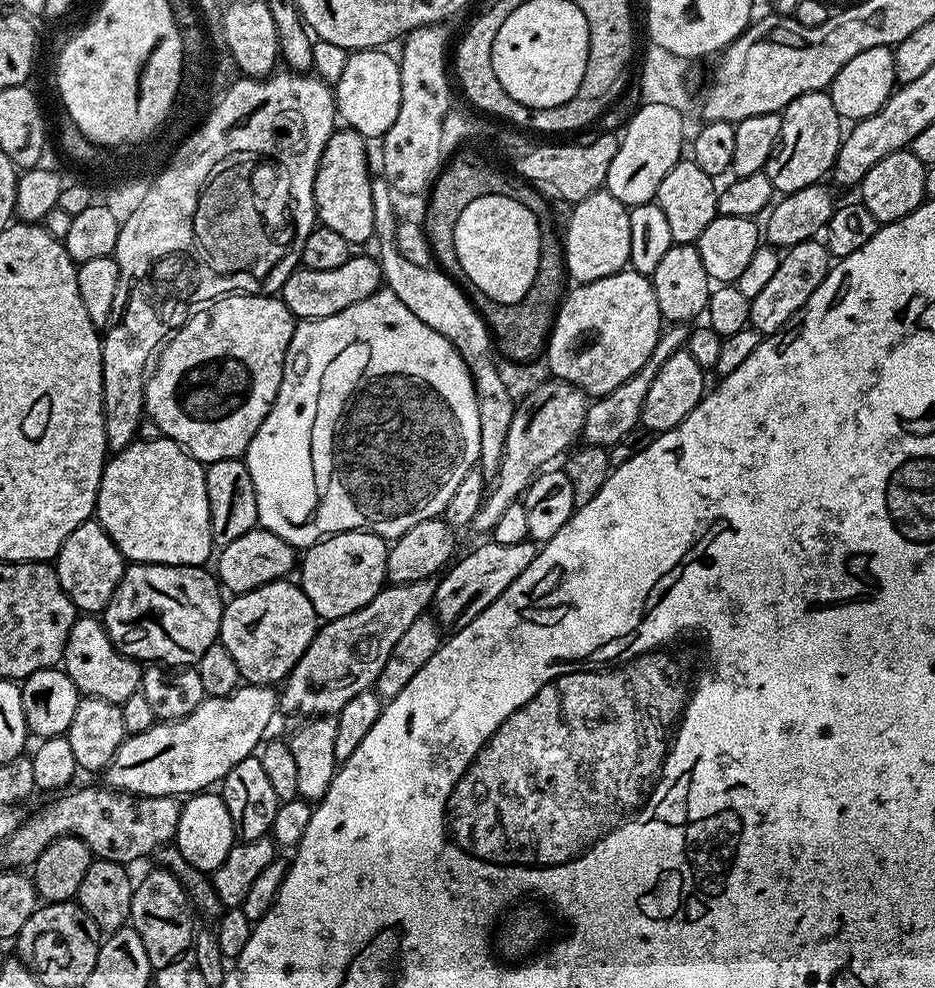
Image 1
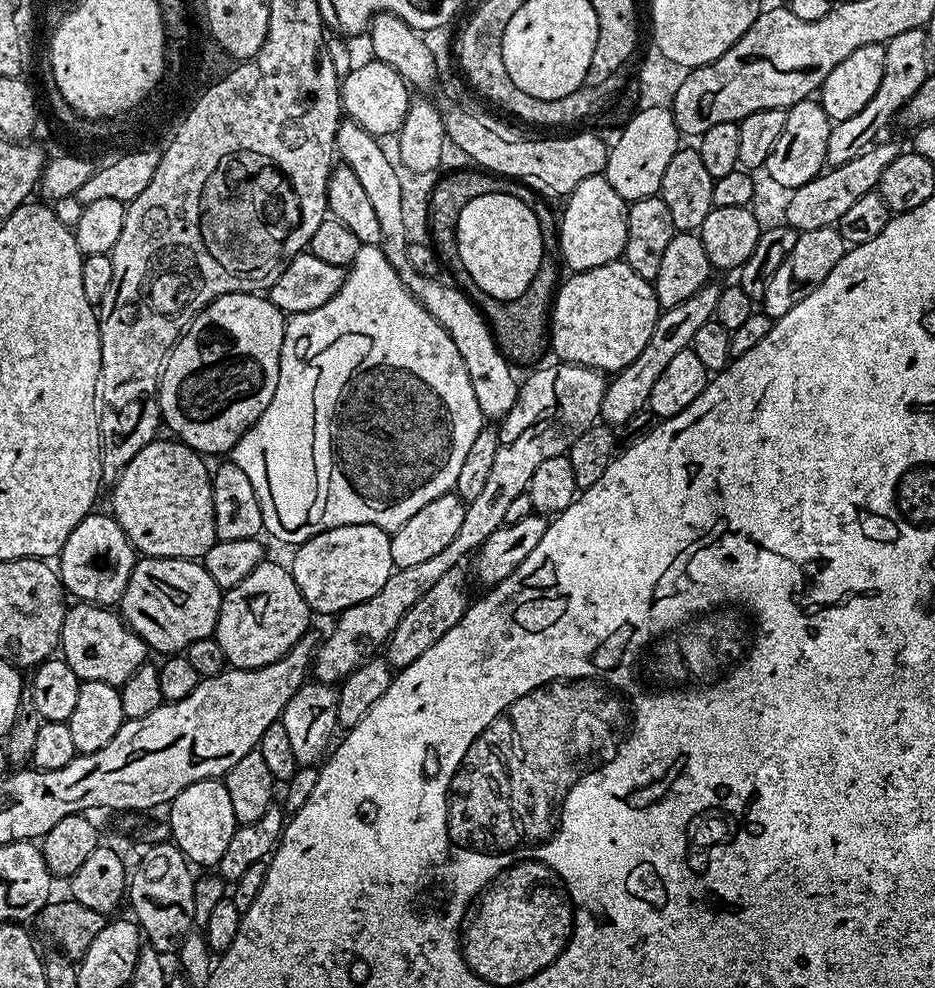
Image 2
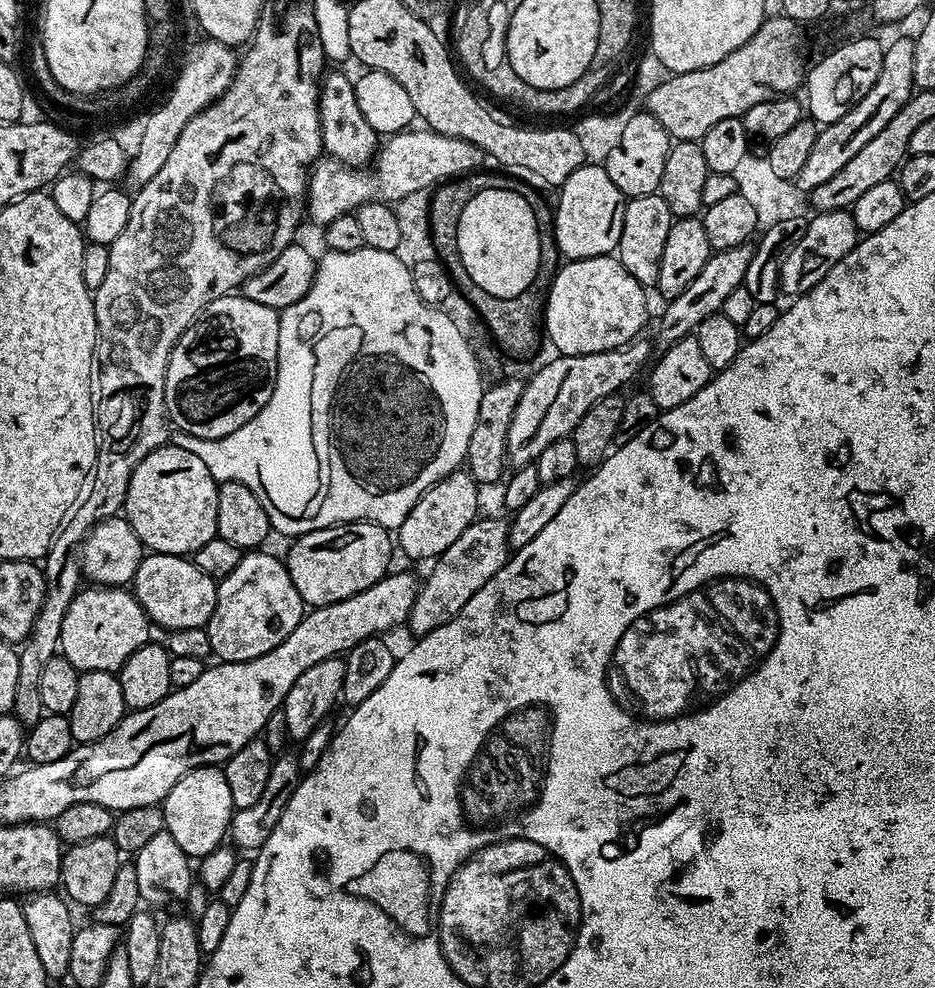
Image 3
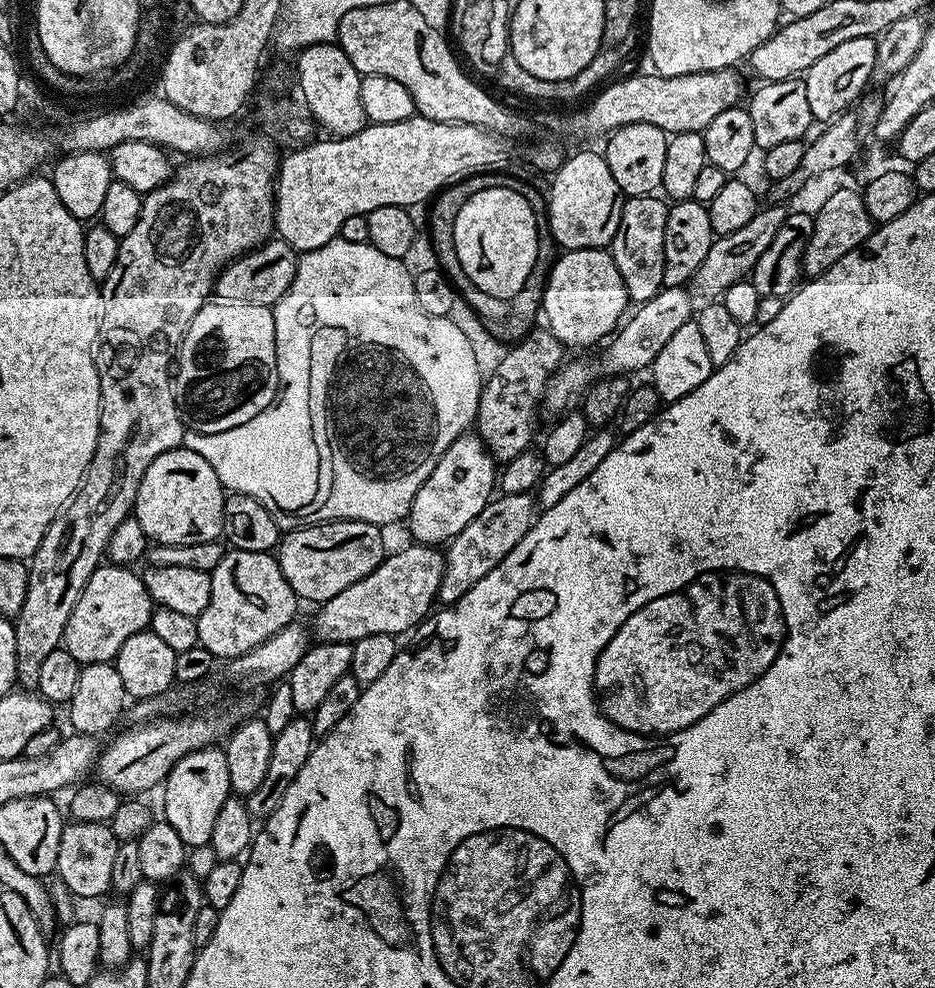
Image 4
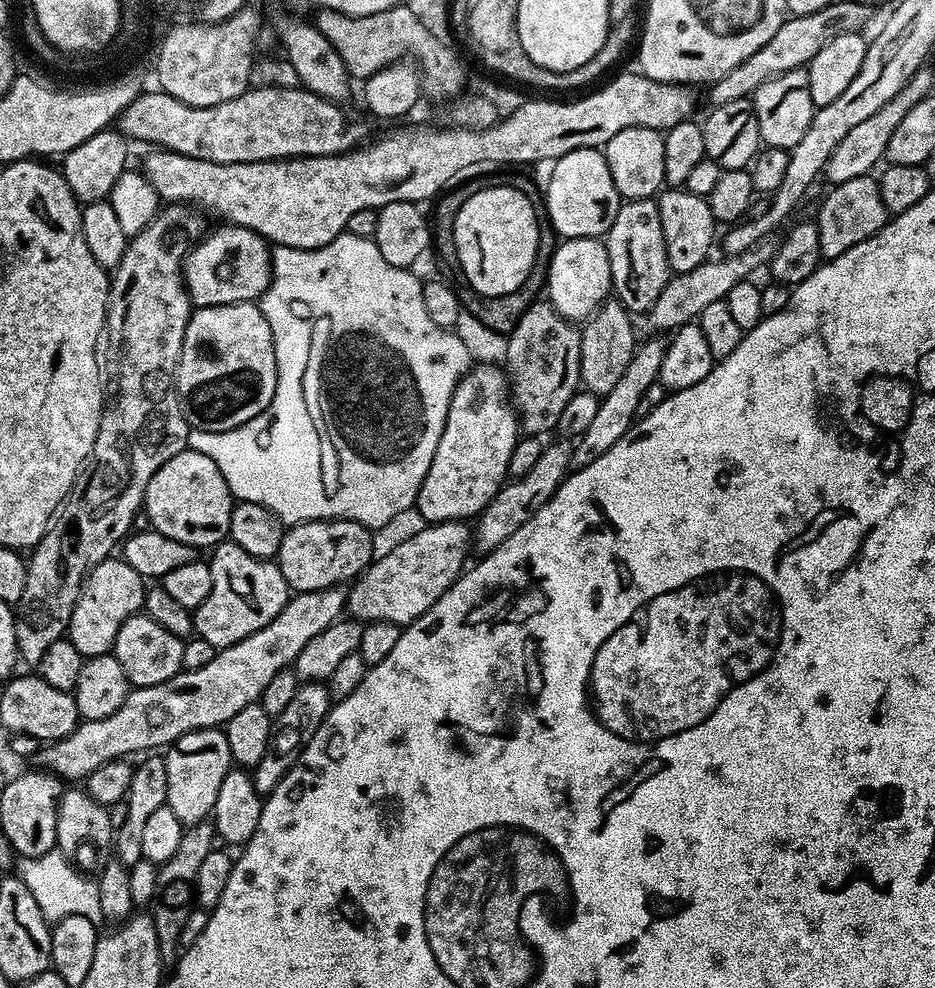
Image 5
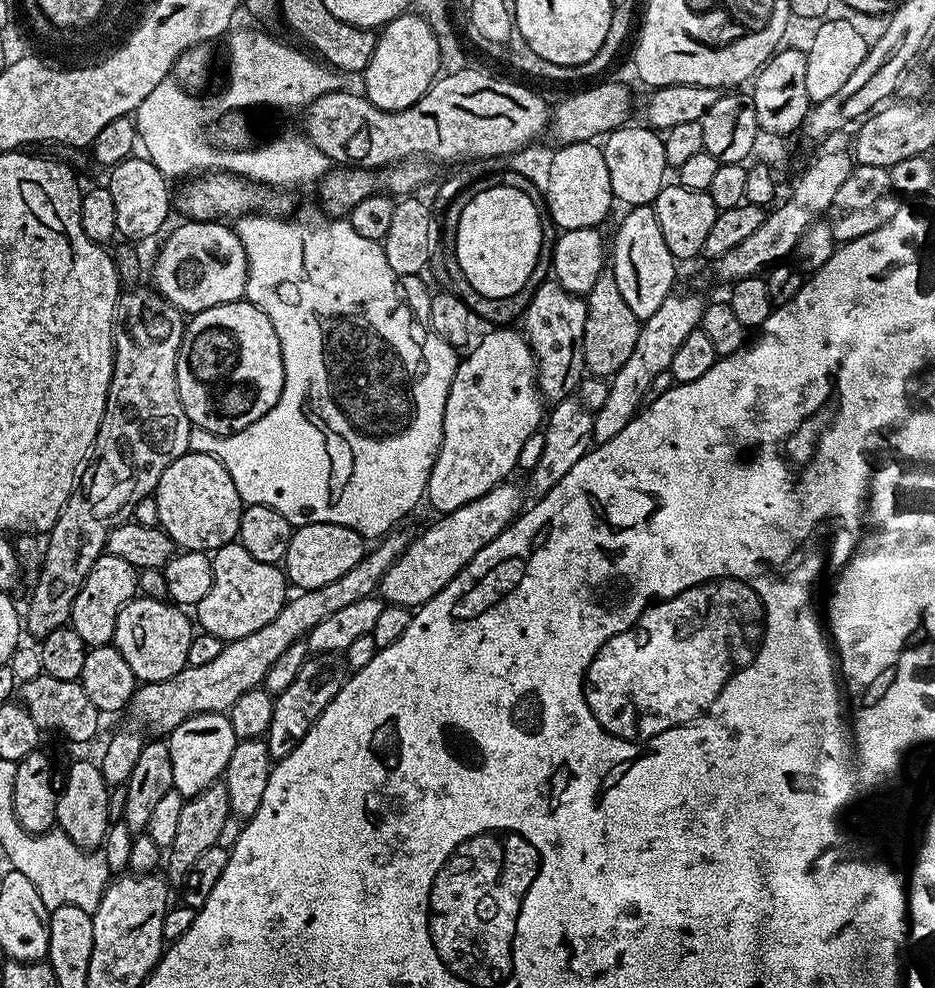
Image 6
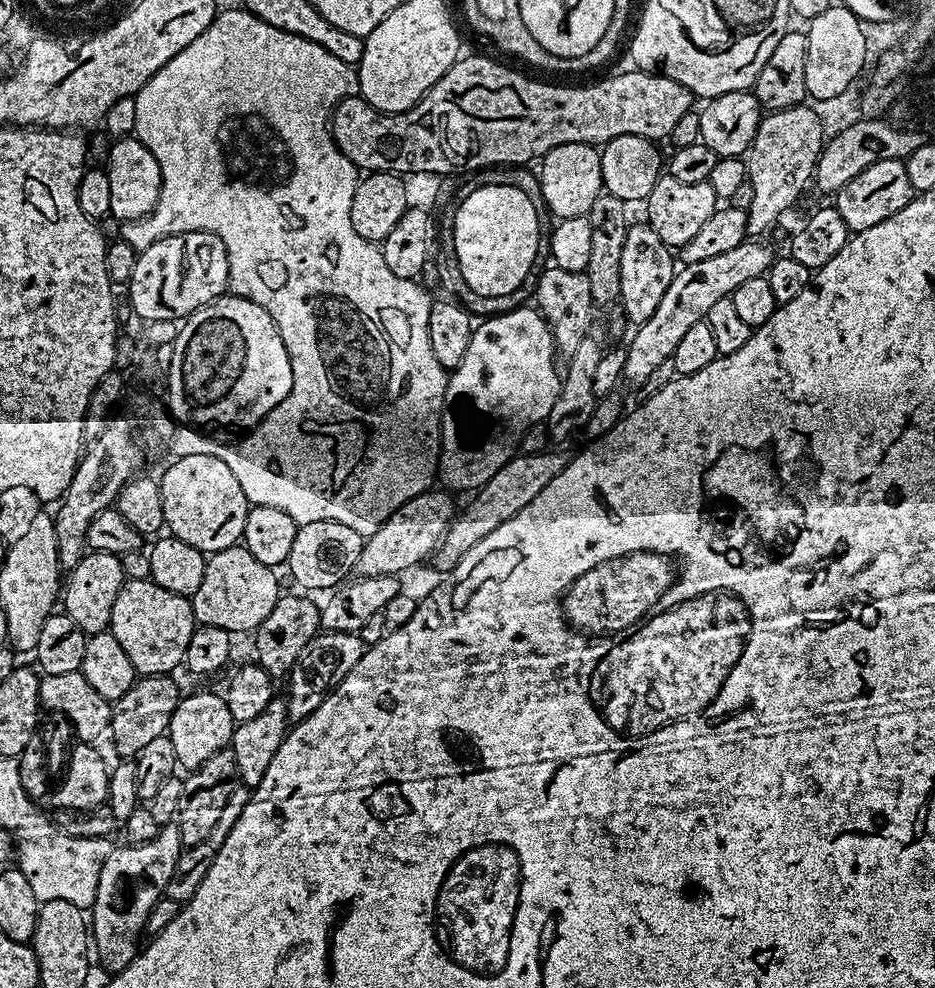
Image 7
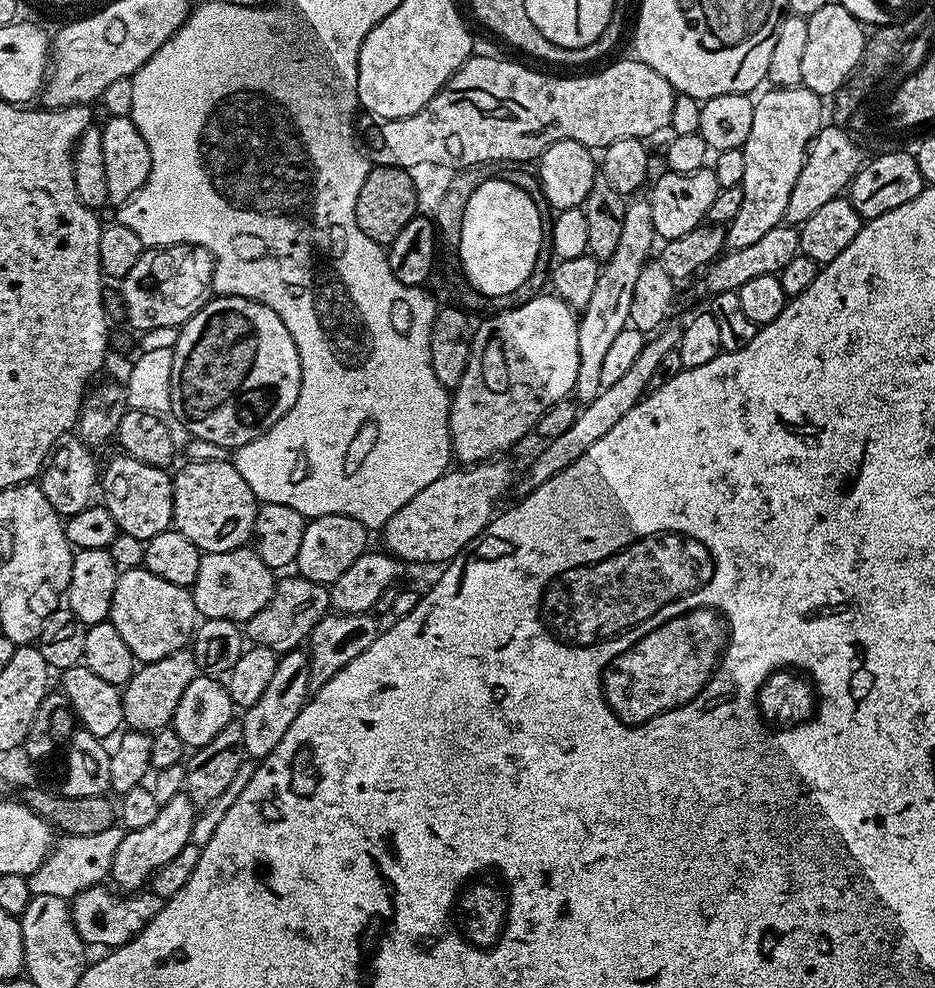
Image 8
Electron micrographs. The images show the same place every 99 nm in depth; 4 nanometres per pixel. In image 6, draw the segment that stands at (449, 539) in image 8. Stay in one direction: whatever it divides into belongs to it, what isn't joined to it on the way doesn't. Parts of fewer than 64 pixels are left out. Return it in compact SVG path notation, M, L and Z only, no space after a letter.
M400 531L389 532L377 543L380 544L377 548L369 547L358 566L342 574L342 578L334 578L334 582L326 586L310 588L296 594L300 596L293 595L274 618L274 622L266 622L262 630L254 630L254 634L246 634L246 638L227 641L218 658L213 658L202 666L183 668L178 674L174 674L174 678L166 678L162 682L141 683L128 703L127 715L132 715L149 737L164 738L192 716L203 712L227 713L228 709L234 706L234 702L242 698L242 694L252 688L261 687L270 666L274 666L274 662L290 645L307 637L308 632L314 630L318 622L322 622L322 618L330 618L330 614L373 595L379 589L386 570L408 549L410 536Z

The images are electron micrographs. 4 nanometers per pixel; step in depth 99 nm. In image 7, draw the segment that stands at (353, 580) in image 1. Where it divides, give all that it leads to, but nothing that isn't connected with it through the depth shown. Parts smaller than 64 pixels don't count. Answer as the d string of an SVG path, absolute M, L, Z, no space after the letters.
M310 522L299 525L294 534L294 547L286 561L286 569L301 584L301 589L335 589L353 575L358 558L362 554L365 537L342 522Z

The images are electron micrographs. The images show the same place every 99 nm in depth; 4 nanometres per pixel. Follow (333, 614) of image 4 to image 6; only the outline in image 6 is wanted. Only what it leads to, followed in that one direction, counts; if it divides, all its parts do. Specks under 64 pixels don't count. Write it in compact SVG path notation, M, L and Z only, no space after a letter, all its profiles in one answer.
M513 482L494 486L482 498L458 506L458 510L443 513L421 534L411 539L408 549L394 561L380 582L379 595L389 604L403 608L417 609L422 607L434 594L441 592L449 582L463 570L470 558L482 550L493 538L507 528L525 507L525 493Z

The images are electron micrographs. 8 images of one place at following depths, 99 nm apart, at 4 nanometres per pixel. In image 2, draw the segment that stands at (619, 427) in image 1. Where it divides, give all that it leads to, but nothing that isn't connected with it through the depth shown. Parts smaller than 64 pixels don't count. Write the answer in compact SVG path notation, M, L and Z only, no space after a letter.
M709 282L703 288L698 289L686 302L678 302L678 306L665 308L661 311L658 322L654 326L654 334L650 334L650 342L642 349L642 354L630 362L621 372L615 373L607 381L602 406L600 407L600 420L609 426L625 424L634 414L645 411L648 408L650 390L658 383L658 377L662 370L666 370L667 364L682 350L692 347L694 333L702 327L707 320L716 315L718 298L720 297L721 285Z

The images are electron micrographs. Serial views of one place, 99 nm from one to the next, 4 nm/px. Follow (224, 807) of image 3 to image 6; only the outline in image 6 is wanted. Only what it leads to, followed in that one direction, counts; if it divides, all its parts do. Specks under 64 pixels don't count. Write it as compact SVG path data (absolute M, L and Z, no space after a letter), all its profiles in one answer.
M203 712L179 724L166 737L173 766L174 791L187 798L196 796L211 784L217 783L230 762L230 754L234 754L236 742L234 726L230 726L228 717L223 712Z

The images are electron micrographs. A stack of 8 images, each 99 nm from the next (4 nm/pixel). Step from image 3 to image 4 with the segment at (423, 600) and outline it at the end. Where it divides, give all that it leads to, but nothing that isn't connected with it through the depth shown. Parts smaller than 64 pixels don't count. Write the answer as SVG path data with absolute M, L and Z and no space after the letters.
M527 492L509 496L500 494L489 500L482 514L478 514L478 518L474 518L474 522L470 522L470 526L466 526L466 530L462 530L462 534L455 536L447 545L439 603L447 606L458 602L458 598L462 598L462 594L466 594L474 582L482 582L482 578L486 578L486 574L490 574L490 570L494 570L494 566L498 566L498 562L502 562L502 558L506 558L506 554L510 554L518 542L522 542L537 515L537 501Z

